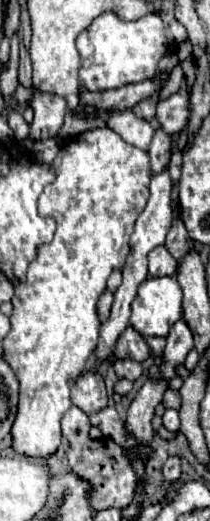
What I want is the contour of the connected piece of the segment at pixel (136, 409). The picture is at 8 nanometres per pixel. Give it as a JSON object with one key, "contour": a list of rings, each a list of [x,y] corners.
{"contour":[[[147,380],[127,410],[125,426],[127,430],[131,430],[131,436],[137,438],[139,446],[151,446],[151,440],[155,436],[151,428],[151,418],[155,414],[153,410],[163,400],[165,390],[167,390],[165,380],[159,382]]]}

